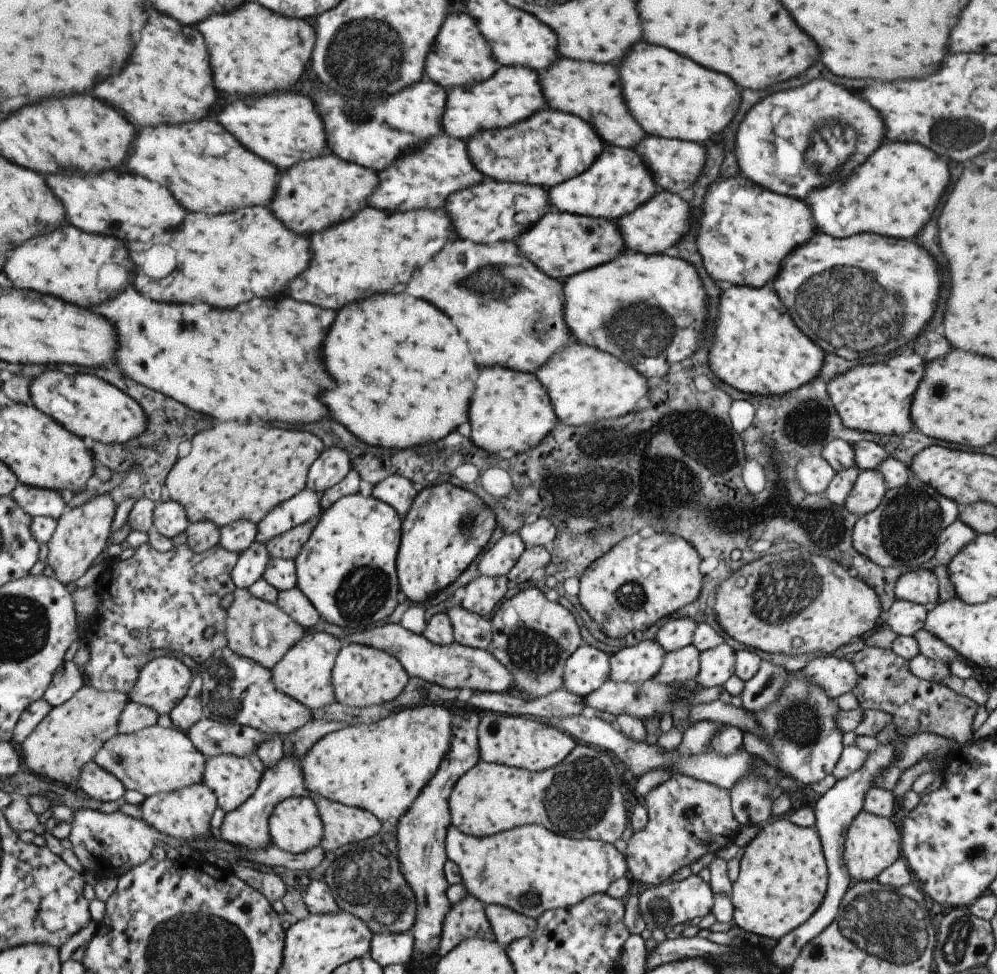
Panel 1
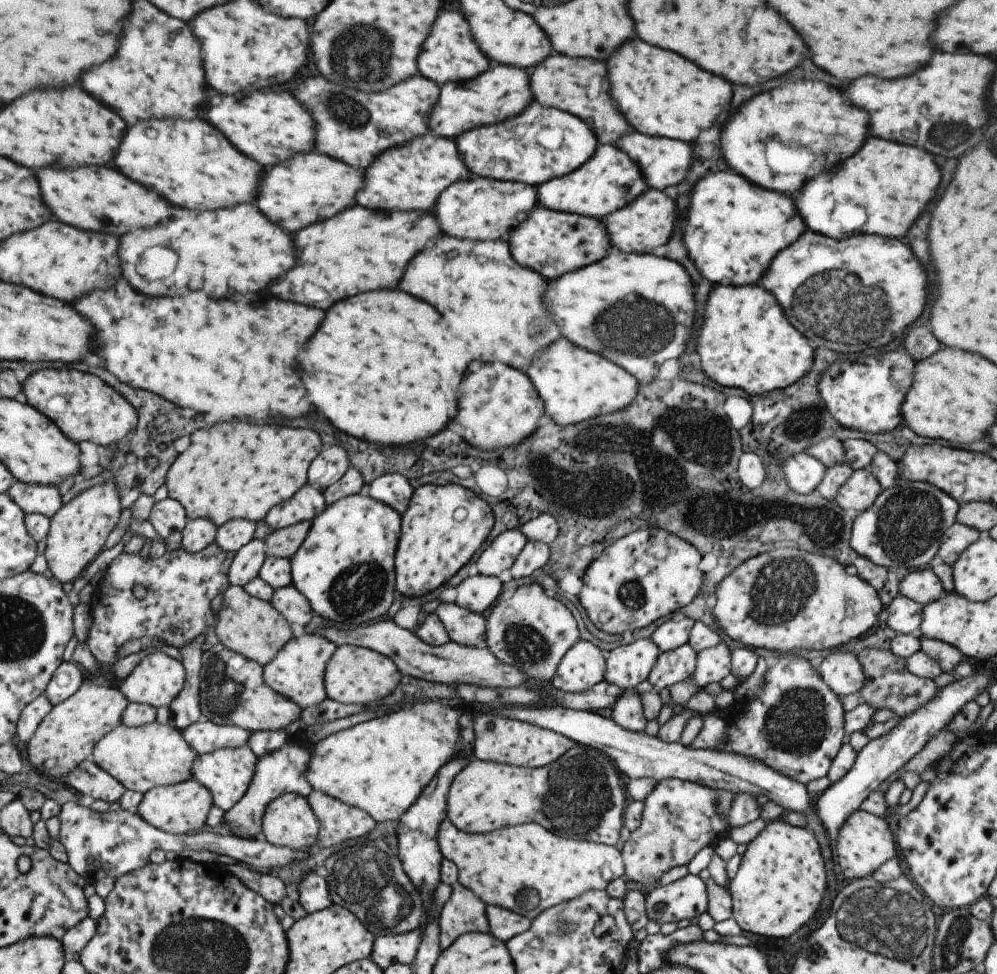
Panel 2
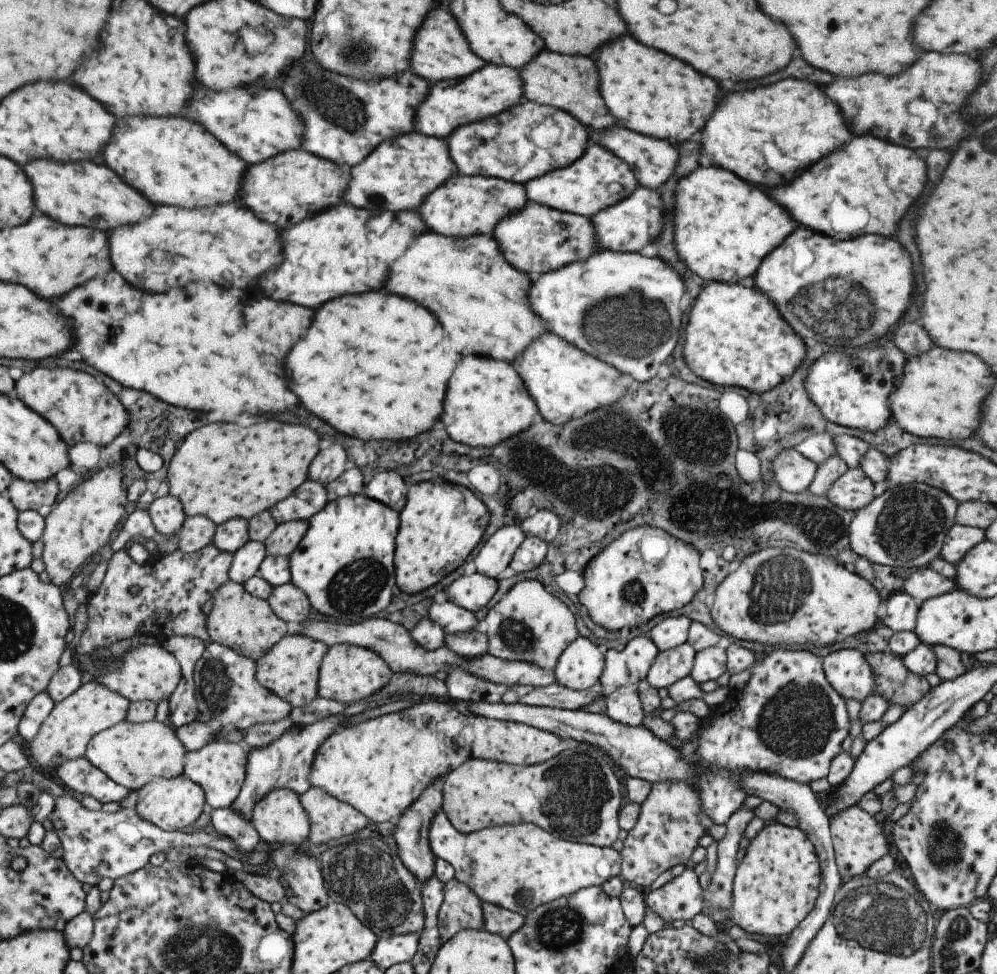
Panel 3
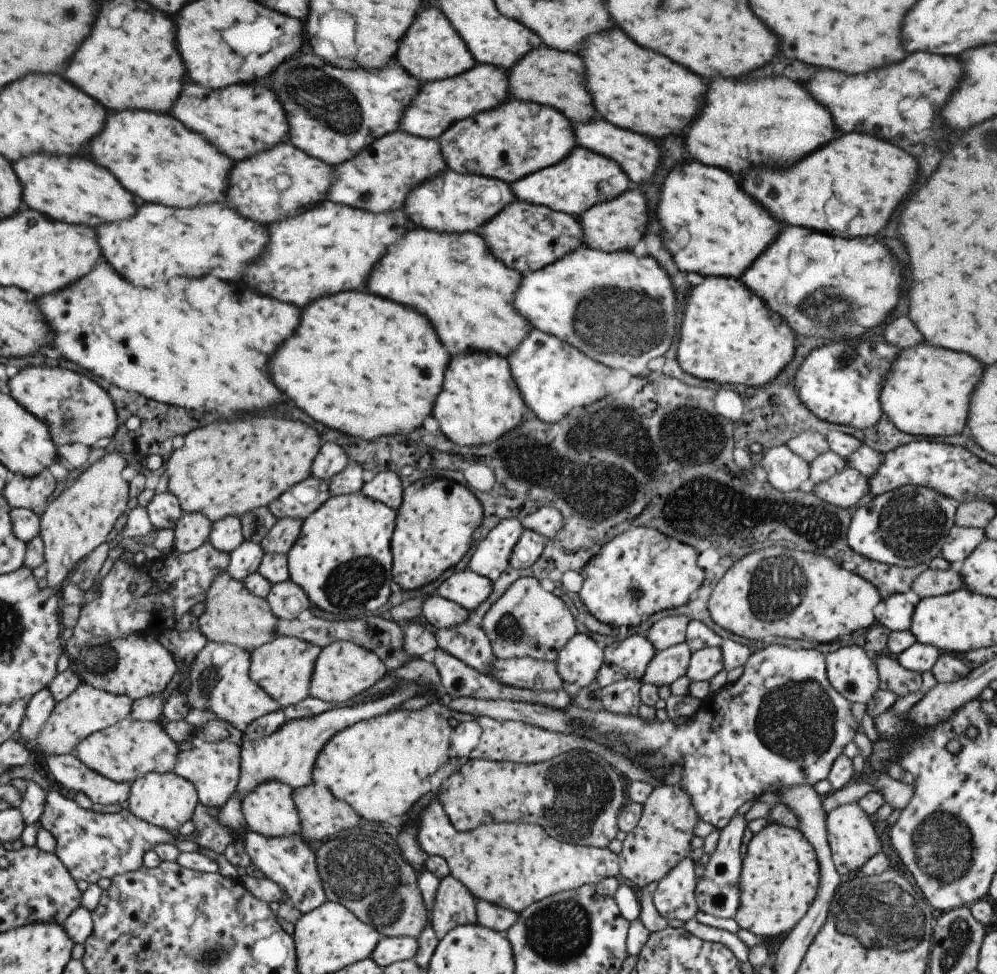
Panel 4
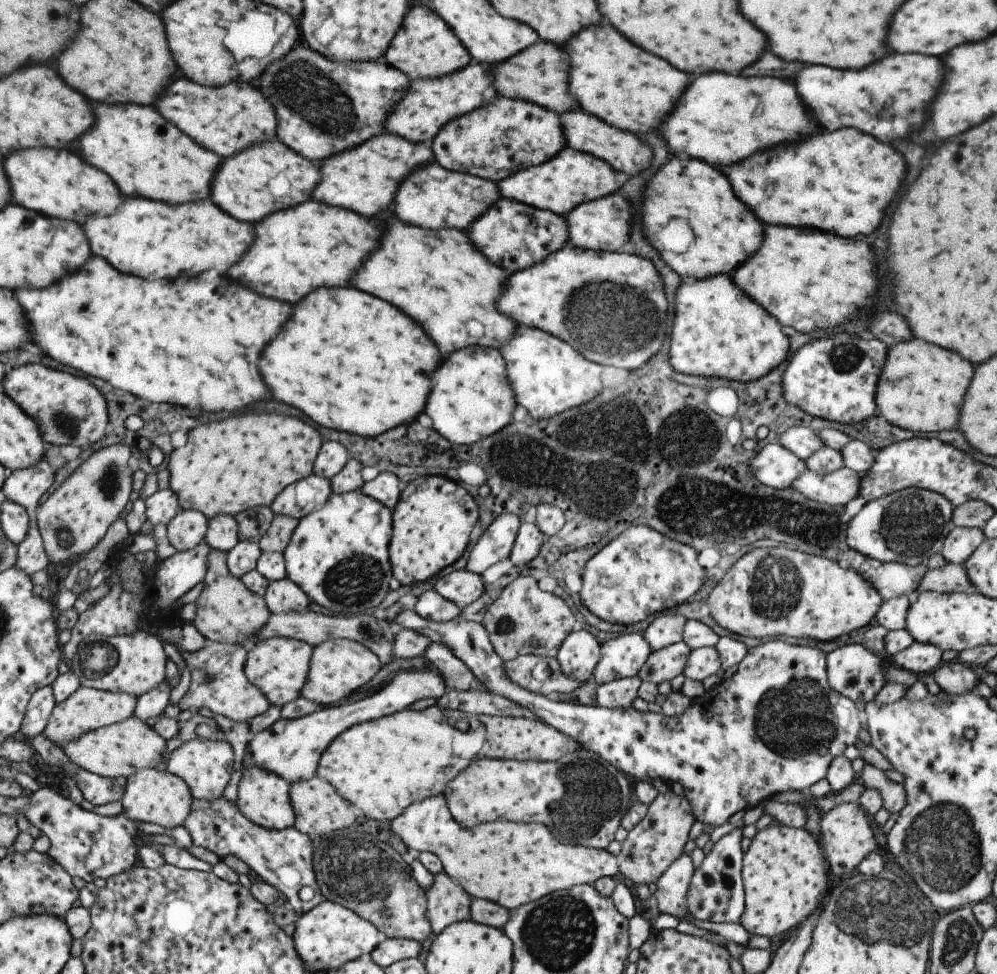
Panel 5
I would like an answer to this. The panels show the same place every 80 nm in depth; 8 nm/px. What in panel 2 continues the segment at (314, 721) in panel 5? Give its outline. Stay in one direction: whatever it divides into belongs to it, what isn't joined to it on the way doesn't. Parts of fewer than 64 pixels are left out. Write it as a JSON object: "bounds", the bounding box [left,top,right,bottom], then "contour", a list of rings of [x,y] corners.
{"bounds":[223,742,314,839],"contour":[[[285,742],[281,744],[281,748],[265,754],[257,758],[255,768],[253,768],[253,776],[251,782],[245,790],[245,795],[241,796],[234,806],[224,812],[223,824],[229,828],[229,834],[238,838],[254,839],[261,835],[261,816],[263,808],[277,798],[279,794],[287,794],[291,792],[301,797],[307,797],[312,789],[307,783],[305,772],[307,772],[307,764],[311,758],[311,751],[314,744],[296,742]]]}

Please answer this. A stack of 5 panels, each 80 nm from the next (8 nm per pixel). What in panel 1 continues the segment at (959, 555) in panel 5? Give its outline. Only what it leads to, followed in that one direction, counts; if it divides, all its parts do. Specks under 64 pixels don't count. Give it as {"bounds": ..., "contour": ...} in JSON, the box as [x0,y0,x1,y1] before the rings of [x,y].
{"bounds":[933,518,977,566],"contour":[[[958,518],[955,519],[941,531],[933,557],[941,566],[946,566],[951,557],[968,542],[971,542],[975,535],[977,535],[976,532],[970,526]]]}

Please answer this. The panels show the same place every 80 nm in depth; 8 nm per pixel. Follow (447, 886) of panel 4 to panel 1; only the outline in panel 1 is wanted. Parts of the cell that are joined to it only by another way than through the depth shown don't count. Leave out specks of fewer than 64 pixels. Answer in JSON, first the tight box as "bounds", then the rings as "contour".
{"bounds":[437,894,494,957],"contour":[[[471,894],[456,895],[449,904],[443,918],[437,957],[444,956],[465,938],[485,938],[494,940],[489,922],[484,914],[484,904]]]}

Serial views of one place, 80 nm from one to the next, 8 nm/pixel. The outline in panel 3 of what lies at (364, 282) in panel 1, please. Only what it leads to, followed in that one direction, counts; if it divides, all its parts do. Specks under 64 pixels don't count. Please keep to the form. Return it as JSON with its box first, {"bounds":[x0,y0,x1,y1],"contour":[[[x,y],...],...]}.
{"bounds":[259,204,425,308],"contour":[[[339,204],[327,212],[315,214],[311,220],[307,218],[281,232],[285,260],[279,268],[259,278],[263,296],[301,304],[305,308],[317,308],[319,304],[343,294],[379,290],[387,278],[389,264],[425,230],[425,224],[415,210],[369,216],[371,212],[367,210]]]}

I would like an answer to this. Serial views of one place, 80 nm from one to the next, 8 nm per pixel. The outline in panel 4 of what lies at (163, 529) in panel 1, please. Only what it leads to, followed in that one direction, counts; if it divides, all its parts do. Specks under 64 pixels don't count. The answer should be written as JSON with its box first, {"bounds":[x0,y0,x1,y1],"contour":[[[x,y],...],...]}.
{"bounds":[145,491,182,530],"contour":[[[168,491],[163,494],[155,494],[147,502],[145,508],[150,524],[157,530],[162,528],[172,530],[182,514],[178,499]]]}

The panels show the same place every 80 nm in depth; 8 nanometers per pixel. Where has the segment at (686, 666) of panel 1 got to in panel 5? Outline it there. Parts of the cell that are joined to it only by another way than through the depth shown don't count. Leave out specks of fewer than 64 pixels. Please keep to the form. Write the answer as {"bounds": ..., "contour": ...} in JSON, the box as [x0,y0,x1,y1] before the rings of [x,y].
{"bounds":[637,641,690,686],"contour":[[[682,641],[652,651],[637,676],[640,681],[656,686],[661,682],[671,681],[671,678],[682,673],[689,652],[690,649]]]}

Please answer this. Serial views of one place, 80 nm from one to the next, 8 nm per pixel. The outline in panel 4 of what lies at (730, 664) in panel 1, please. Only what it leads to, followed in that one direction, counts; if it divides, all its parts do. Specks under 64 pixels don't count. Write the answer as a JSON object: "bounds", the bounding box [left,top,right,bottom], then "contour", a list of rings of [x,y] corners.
{"bounds":[685,647,723,682],"contour":[[[704,647],[690,655],[685,672],[689,681],[705,682],[723,669],[719,647]]]}

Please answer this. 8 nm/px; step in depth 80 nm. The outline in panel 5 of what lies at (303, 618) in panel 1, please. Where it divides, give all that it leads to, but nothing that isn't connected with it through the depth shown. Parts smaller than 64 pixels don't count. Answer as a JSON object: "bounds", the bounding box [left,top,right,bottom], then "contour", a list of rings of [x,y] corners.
{"bounds":[262,577,310,614],"contour":[[[286,577],[279,581],[268,582],[262,598],[270,614],[303,612],[310,604],[308,597]]]}

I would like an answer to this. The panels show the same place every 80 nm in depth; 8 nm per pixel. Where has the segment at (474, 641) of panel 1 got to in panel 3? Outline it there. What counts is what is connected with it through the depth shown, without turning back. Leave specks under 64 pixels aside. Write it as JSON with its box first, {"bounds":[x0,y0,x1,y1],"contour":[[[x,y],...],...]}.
{"bounds":[426,601,481,634],"contour":[[[450,601],[431,604],[426,616],[431,622],[435,622],[444,634],[457,634],[457,632],[481,629],[473,613]]]}

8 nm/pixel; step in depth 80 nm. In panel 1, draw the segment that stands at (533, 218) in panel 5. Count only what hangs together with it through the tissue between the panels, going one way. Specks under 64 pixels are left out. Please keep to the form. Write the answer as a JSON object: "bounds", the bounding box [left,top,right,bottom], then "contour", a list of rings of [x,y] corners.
{"bounds":[515,210,625,280],"contour":[[[549,210],[515,240],[519,252],[541,272],[564,280],[571,275],[611,262],[625,251],[616,221]]]}

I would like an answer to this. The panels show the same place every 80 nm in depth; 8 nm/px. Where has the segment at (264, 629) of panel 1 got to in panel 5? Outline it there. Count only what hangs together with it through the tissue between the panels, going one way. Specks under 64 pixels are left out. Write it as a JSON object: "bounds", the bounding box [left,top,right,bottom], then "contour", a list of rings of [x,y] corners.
{"bounds":[191,549,270,646],"contour":[[[211,549],[206,562],[208,568],[201,582],[199,597],[195,601],[197,611],[191,622],[192,626],[207,642],[234,643],[241,646],[251,644],[251,638],[267,623],[270,616],[263,598],[252,594],[239,579],[229,573],[225,556],[220,551]]]}

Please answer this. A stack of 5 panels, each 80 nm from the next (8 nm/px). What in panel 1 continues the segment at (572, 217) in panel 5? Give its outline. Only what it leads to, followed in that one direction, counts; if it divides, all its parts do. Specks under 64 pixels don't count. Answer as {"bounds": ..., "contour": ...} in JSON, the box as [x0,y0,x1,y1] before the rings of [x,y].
{"bounds":[616,191,689,255],"contour":[[[663,191],[655,194],[641,206],[616,220],[619,232],[622,234],[625,250],[656,255],[665,248],[675,246],[689,230],[689,204],[675,192]]]}

